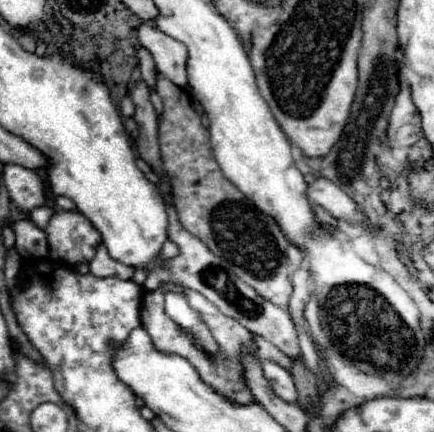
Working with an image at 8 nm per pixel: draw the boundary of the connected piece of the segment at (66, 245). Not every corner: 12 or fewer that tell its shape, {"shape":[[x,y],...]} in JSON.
{"shape":[[56,212],[46,228],[50,258],[90,262],[102,236],[80,212]]}

